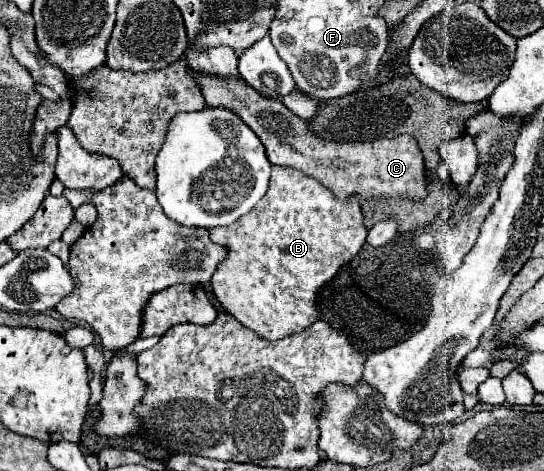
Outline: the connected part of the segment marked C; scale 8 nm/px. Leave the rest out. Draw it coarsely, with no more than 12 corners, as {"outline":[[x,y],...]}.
{"outline":[[205,78],[207,106],[231,110],[271,164],[339,198],[427,194],[409,134],[323,142],[283,102]]}

